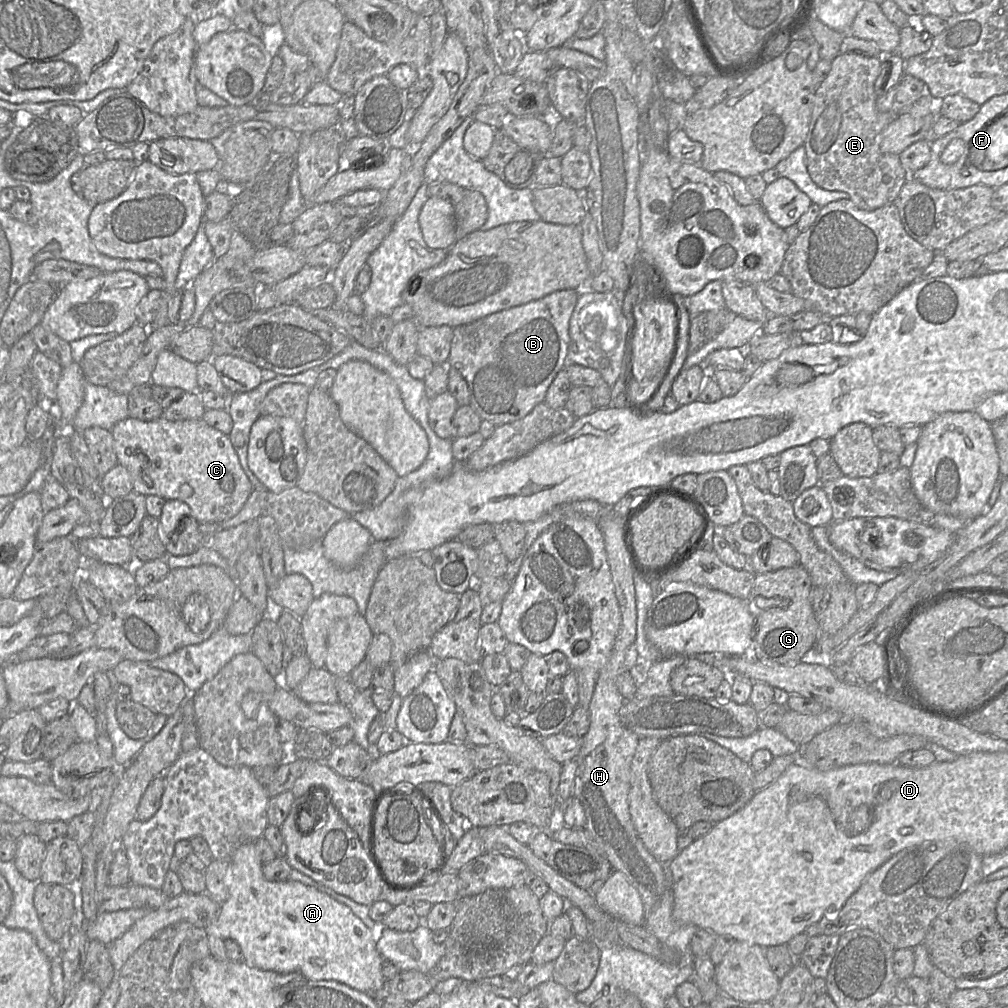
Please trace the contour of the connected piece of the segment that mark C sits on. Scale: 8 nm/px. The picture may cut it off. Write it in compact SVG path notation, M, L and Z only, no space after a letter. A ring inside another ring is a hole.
M128 417L118 422L111 433L118 464L130 473L133 491L184 502L199 524L222 523L232 518L253 490L229 436L202 419L169 421L160 417L141 421ZM183 484L193 488L191 496L181 494Z

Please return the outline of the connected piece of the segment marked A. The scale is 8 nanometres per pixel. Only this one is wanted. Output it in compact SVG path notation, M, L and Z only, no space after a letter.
M248 842L240 845L232 854L228 860L228 868L224 877L224 883L227 887L227 899L223 904L221 904L219 912L215 917L211 925L207 926L205 929L207 934L213 931L219 935L222 939L233 939L235 940L242 949L244 961L255 968L273 971L280 974L287 974L292 972L298 972L307 977L308 979L320 981L320 980L335 980L337 982L343 983L353 989L360 992L373 994L374 992L380 992L385 979L381 973L381 964L383 958L376 948L376 936L373 931L371 931L346 905L337 902L331 898L328 894L317 890L314 887L307 886L299 881L293 881L290 879L273 882L268 881L264 878L262 872L263 864L259 860L256 854L254 842Z

